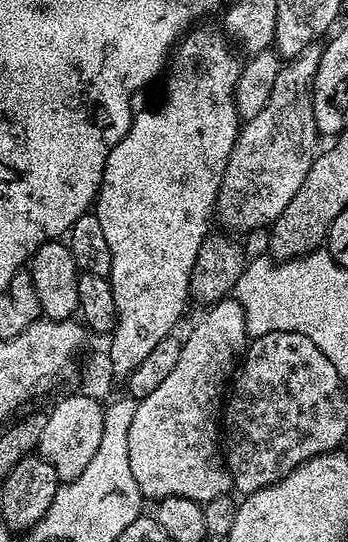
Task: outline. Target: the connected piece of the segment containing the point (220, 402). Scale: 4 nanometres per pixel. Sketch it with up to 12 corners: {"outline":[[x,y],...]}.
{"outline":[[209,306],[138,401],[128,463],[146,499],[229,494],[224,390],[248,344]]}

